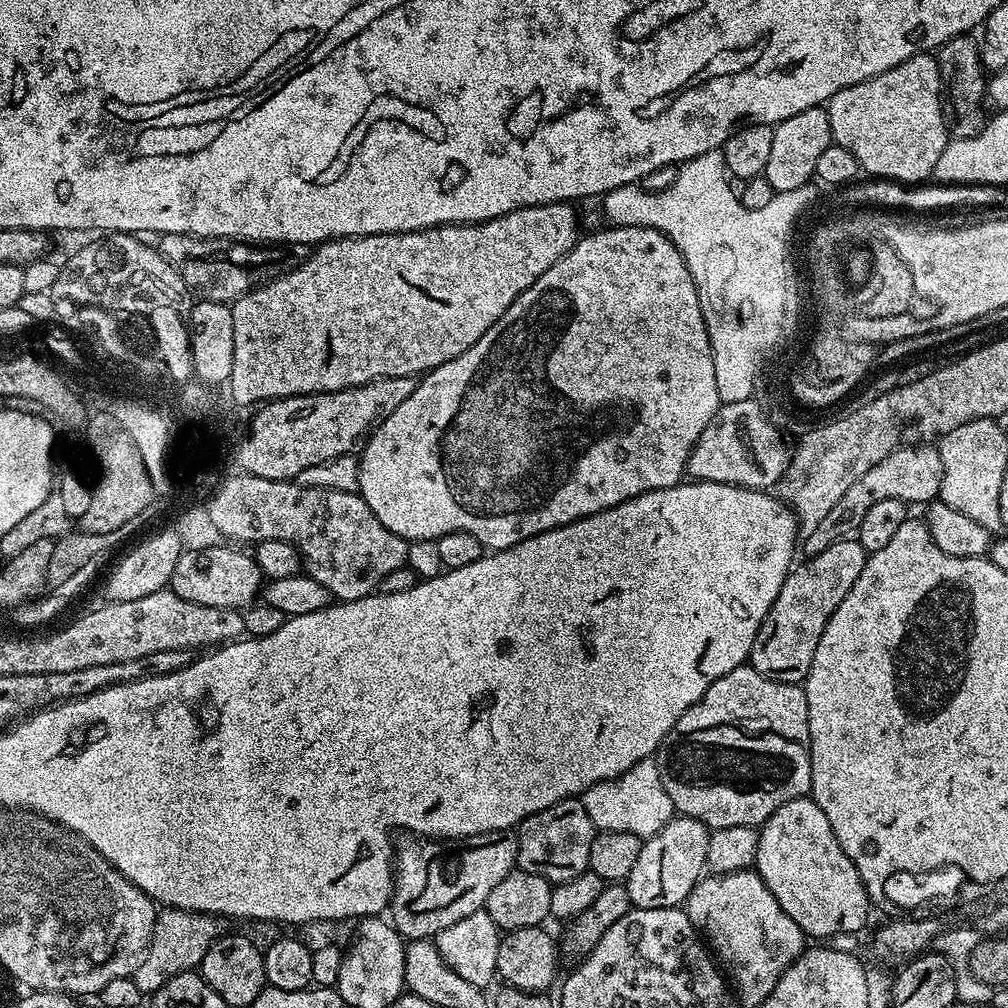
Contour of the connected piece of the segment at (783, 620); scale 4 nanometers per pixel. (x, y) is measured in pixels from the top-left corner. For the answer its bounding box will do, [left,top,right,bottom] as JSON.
[750,538,869,684]

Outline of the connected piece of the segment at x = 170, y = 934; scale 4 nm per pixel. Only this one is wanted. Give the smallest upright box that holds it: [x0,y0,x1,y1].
[132,906,222,994]

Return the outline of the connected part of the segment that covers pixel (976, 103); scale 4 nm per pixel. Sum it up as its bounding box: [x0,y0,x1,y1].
[935,35,986,140]

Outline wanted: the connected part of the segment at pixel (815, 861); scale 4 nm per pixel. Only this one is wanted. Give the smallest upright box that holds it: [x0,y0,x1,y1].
[754,796,870,937]

